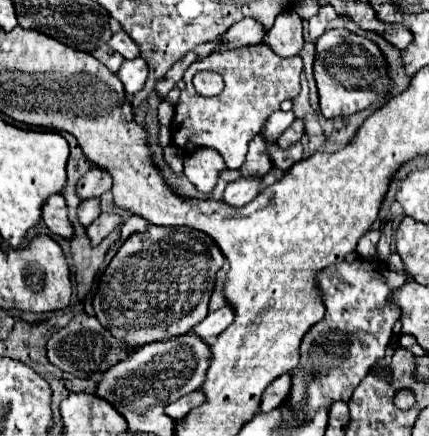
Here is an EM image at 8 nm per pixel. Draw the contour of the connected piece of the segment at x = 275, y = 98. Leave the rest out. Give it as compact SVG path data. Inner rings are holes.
M267 44L241 46L231 50L213 50L207 58L193 62L185 70L187 88L181 92L181 98L175 106L175 118L171 124L173 142L183 150L183 154L193 152L199 146L215 148L223 156L227 168L239 168L247 154L247 144L261 134L267 118L279 110L283 100L295 100L301 92L301 56L283 58L275 54ZM199 70L215 70L223 76L225 88L223 94L205 98L199 96L191 84L191 78Z

